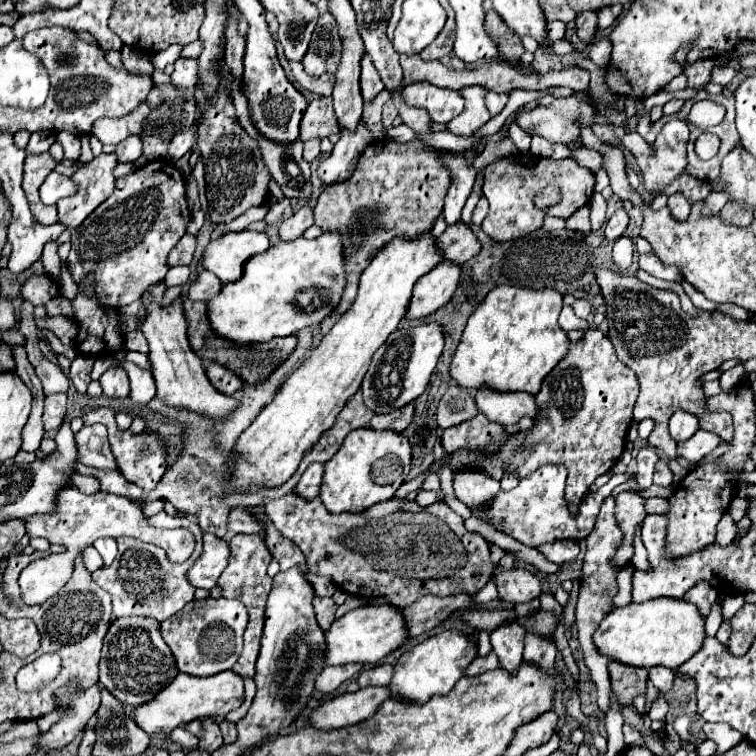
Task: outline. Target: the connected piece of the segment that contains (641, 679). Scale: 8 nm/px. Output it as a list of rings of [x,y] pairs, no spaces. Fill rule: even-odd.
[[[618,661],[608,663],[608,673],[610,673],[610,683],[612,691],[624,707],[634,707],[634,697],[646,693],[646,681],[648,681],[648,671],[640,667],[628,667],[620,665]]]

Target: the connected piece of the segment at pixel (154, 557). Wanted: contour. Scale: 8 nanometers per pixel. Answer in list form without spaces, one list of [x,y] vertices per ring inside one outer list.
[[[160,511],[158,515],[150,517],[150,523],[156,527],[188,527],[194,537],[196,537],[196,549],[190,555],[188,561],[176,565],[170,563],[166,553],[158,547],[152,547],[148,543],[142,543],[132,537],[120,537],[118,541],[118,555],[110,567],[104,567],[96,573],[92,573],[92,579],[110,593],[112,605],[114,605],[114,615],[116,617],[128,617],[128,615],[144,615],[144,617],[154,617],[156,621],[164,621],[178,613],[186,603],[194,599],[194,587],[186,579],[186,571],[192,567],[196,557],[202,553],[202,531],[196,523],[190,523],[186,517],[170,517],[168,513]]]

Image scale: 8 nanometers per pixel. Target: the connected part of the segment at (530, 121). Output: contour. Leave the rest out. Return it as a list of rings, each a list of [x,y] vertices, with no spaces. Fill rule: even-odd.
[[[574,97],[556,99],[550,107],[534,107],[518,115],[516,123],[528,135],[540,135],[552,143],[570,145],[580,135],[580,125],[592,125],[596,109]]]

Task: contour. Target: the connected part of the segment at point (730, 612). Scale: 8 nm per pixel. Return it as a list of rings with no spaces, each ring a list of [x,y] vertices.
[[[742,594],[727,596],[723,605],[721,606],[723,621],[731,619],[744,604],[745,601]]]

